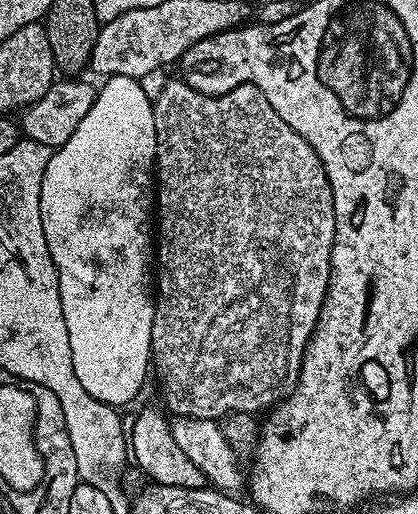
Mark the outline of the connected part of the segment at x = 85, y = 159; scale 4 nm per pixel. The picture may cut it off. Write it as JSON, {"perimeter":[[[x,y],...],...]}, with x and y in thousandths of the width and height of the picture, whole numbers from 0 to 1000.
{"perimeter":[[[263,146],[244,161],[251,163],[230,171],[232,187],[218,204],[218,214],[208,218],[208,228],[199,228],[199,235],[189,235],[189,251],[179,251],[179,259],[170,259],[167,270],[120,300],[112,329],[103,337],[103,360],[93,375],[93,414],[103,430],[103,461],[112,461],[112,484],[132,508],[132,523],[141,539],[141,586],[151,593],[151,625],[160,625],[160,648],[170,656],[170,710],[179,710],[179,733],[189,733],[189,749],[199,749],[199,757],[208,757],[208,765],[218,765],[218,772],[227,772],[227,780],[289,796],[297,794],[297,784],[313,782],[335,765],[337,730],[352,728],[354,722],[359,728],[361,722],[361,685],[356,679],[356,630],[366,617],[366,589],[361,588],[361,327],[376,313],[376,268],[371,267],[371,220],[361,214],[361,185],[354,185],[337,171],[344,169],[340,156],[294,150],[292,146]]]}

